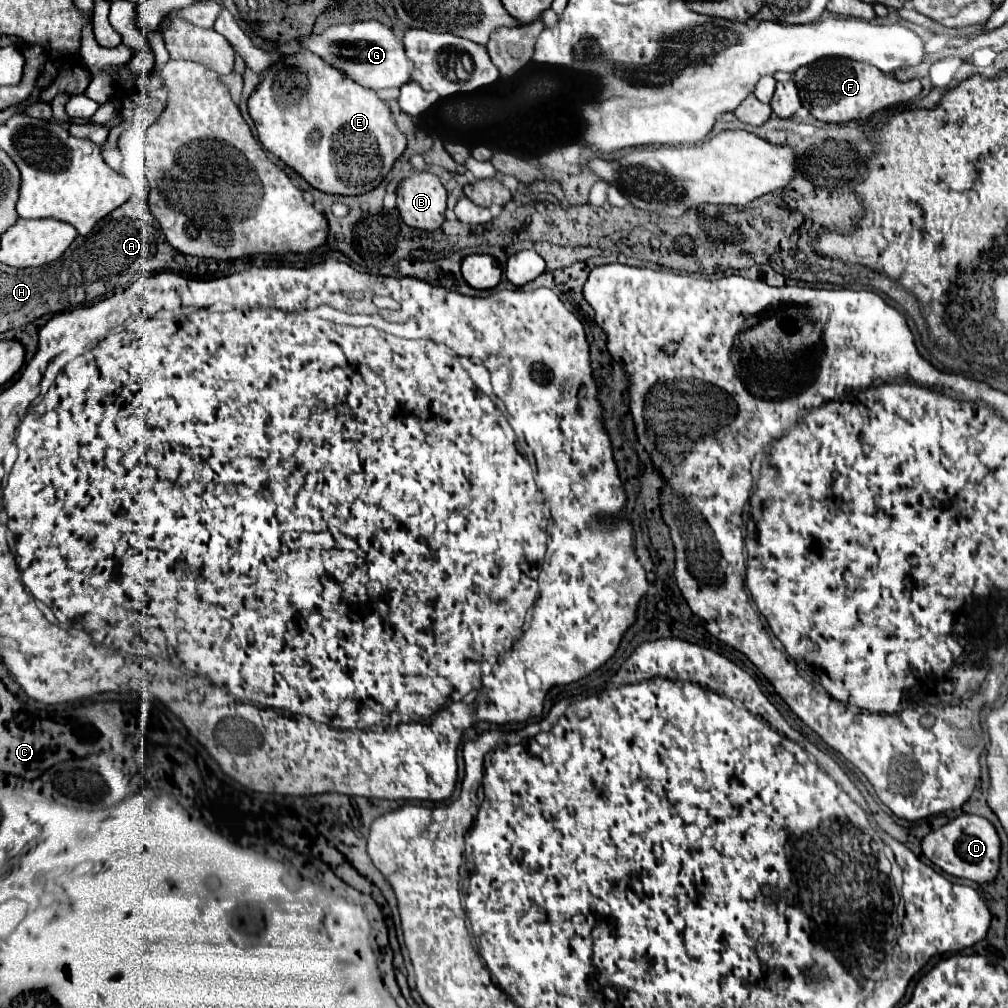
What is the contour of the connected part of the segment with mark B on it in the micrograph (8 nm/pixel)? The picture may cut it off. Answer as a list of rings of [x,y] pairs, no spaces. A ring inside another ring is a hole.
[[[415,172],[399,184],[397,208],[407,226],[433,232],[445,220],[447,190],[437,174]]]

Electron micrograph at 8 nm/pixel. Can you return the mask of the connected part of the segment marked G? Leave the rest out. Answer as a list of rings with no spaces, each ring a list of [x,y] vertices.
[[[377,20],[331,26],[323,34],[305,36],[303,44],[307,46],[307,50],[319,54],[325,62],[343,70],[349,78],[357,80],[359,84],[365,84],[367,88],[401,88],[403,84],[411,82],[413,66],[405,56],[403,40],[391,28]]]

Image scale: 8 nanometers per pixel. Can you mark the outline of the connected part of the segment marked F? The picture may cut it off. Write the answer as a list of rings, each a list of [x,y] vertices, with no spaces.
[[[823,58],[813,62],[811,66],[803,66],[795,72],[793,80],[797,82],[799,96],[803,104],[809,102],[811,114],[821,122],[849,122],[849,120],[861,120],[869,114],[903,104],[913,100],[921,92],[919,80],[899,82],[893,76],[883,74],[879,68],[873,68],[871,64],[853,62],[847,58]]]

